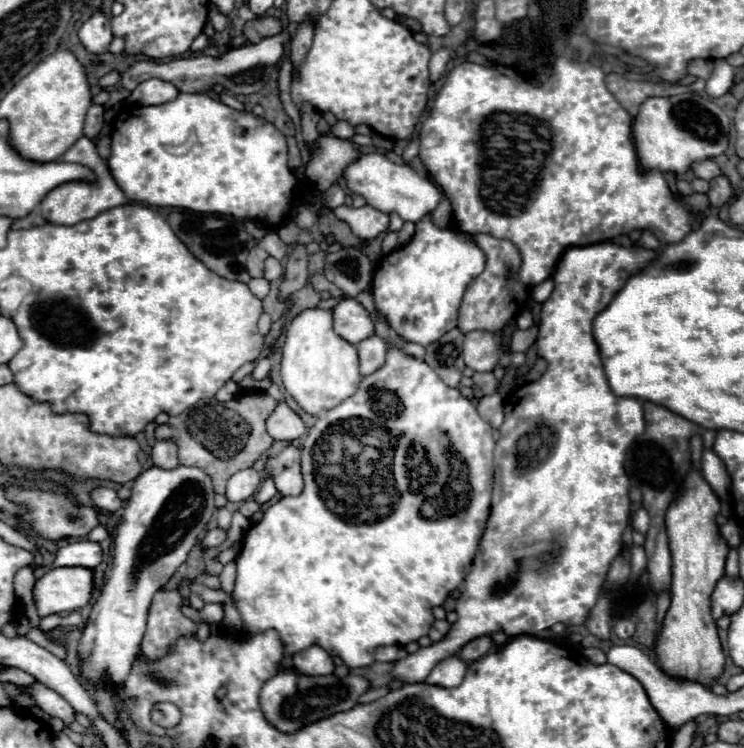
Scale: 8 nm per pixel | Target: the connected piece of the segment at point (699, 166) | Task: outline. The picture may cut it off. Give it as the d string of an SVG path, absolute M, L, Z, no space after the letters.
M707 158L705 162L695 162L695 164L691 166L691 170L693 170L693 174L695 174L697 178L703 178L703 180L713 180L715 176L721 174L719 166L717 166L711 158Z

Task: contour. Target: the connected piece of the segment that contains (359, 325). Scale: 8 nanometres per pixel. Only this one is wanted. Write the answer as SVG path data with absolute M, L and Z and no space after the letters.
M343 298L333 308L333 328L341 338L357 344L375 334L375 320L357 300Z

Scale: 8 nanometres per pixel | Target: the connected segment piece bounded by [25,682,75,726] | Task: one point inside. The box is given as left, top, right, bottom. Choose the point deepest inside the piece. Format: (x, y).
(48, 700)

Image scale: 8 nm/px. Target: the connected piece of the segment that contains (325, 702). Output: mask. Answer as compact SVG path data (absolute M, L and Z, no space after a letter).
M289 668L265 682L261 690L261 708L265 712L265 718L275 728L279 728L281 732L293 732L305 724L353 708L367 690L369 690L369 680L361 674L347 674L345 678L337 678L335 674L307 676Z

